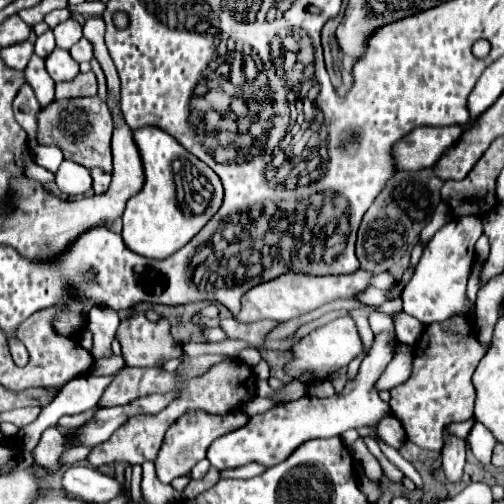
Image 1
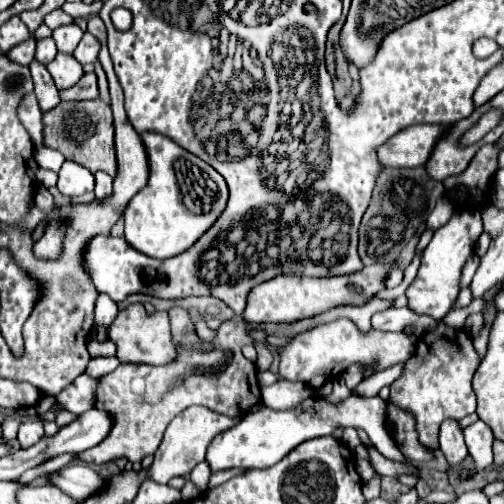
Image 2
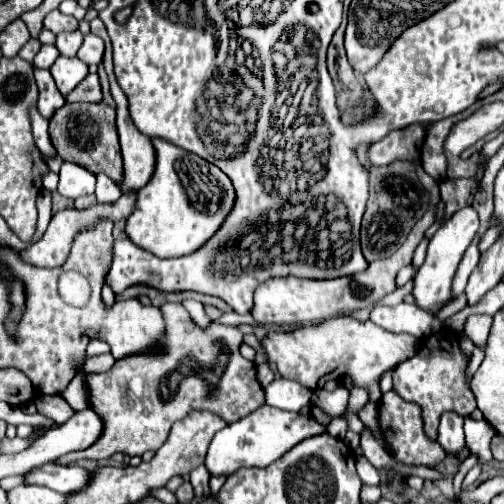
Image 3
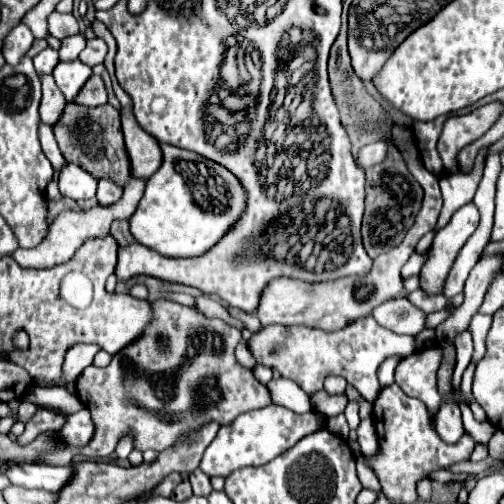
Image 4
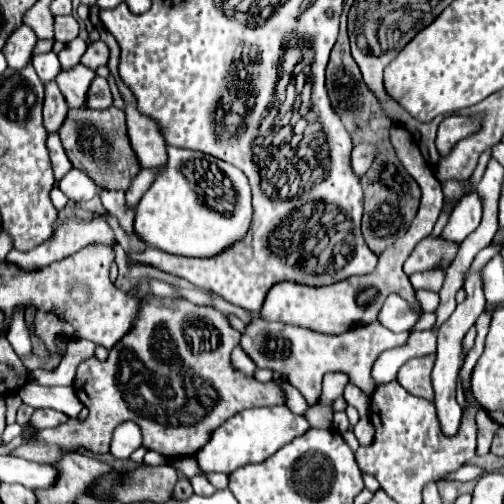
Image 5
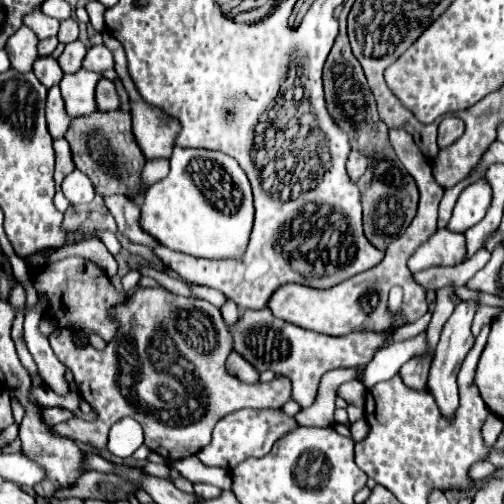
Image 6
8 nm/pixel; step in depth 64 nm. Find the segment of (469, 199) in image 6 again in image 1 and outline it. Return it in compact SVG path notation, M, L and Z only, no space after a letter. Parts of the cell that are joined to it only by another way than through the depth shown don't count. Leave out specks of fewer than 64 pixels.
M474 216L452 218L446 226L442 226L426 244L414 276L402 292L402 310L424 324L444 322L458 312L468 314L470 310L474 310L474 304L468 302L466 296L466 282L474 264L474 244L480 236L482 224Z

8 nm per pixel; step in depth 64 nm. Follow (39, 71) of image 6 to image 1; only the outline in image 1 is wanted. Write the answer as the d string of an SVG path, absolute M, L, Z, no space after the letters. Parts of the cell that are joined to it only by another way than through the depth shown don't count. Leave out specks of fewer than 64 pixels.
M46 30L44 34L36 36L36 40L34 40L34 52L36 52L40 58L46 58L46 56L54 50L54 46L56 46L56 42L54 42L52 30Z

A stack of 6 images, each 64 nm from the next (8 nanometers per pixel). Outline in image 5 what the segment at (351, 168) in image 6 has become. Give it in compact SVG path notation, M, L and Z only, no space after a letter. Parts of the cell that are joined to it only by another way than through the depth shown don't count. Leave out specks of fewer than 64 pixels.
M358 144L352 150L352 168L358 176L364 176L366 170L372 166L376 158L376 146L374 144Z

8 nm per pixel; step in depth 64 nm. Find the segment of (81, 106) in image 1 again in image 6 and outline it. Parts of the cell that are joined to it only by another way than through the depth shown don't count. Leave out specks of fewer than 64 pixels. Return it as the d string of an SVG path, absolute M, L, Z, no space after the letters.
M112 110L112 112L94 112L92 116L80 116L80 120L72 120L68 132L64 134L72 148L72 160L78 170L82 170L94 184L96 194L112 196L124 194L128 198L140 192L140 172L146 164L134 134L132 120L128 112Z

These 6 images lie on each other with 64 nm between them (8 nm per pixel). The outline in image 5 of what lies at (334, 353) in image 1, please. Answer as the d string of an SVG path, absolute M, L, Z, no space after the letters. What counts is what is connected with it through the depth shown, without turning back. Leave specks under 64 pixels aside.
M254 318L252 324L242 334L240 346L244 352L254 360L258 368L270 368L274 372L284 374L284 378L302 392L308 404L314 404L322 390L322 376L326 372L344 372L352 384L364 390L366 396L372 396L372 388L376 388L376 382L372 380L370 372L376 362L376 358L390 350L404 346L408 340L408 332L394 333L384 328L380 322L364 324L350 328L344 334L320 334L314 330L306 330L300 326L286 326L282 322L266 322L262 318Z

